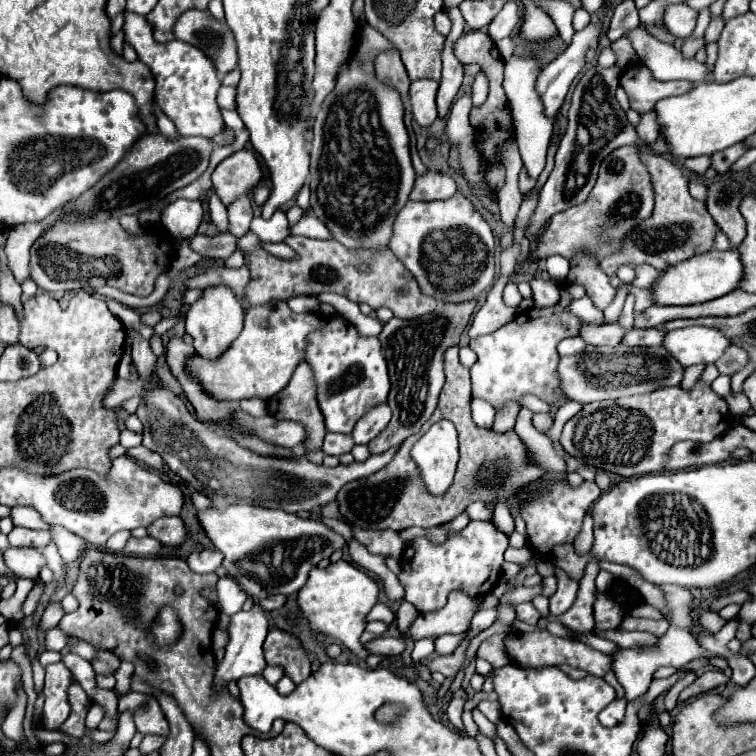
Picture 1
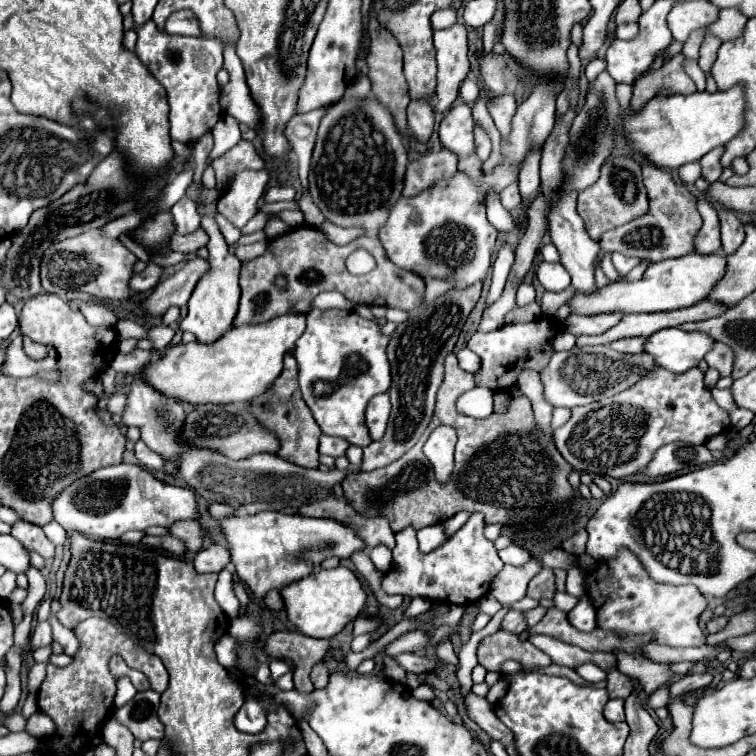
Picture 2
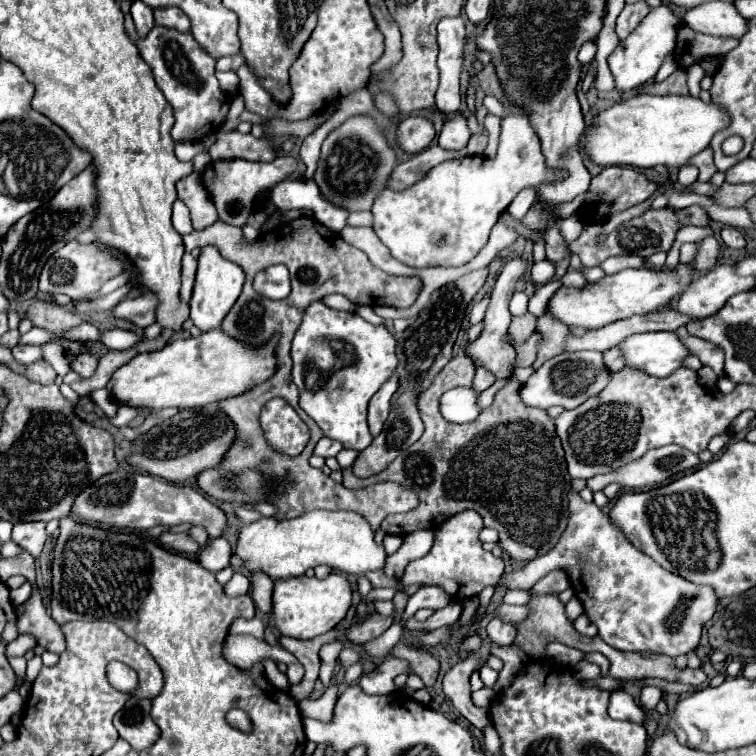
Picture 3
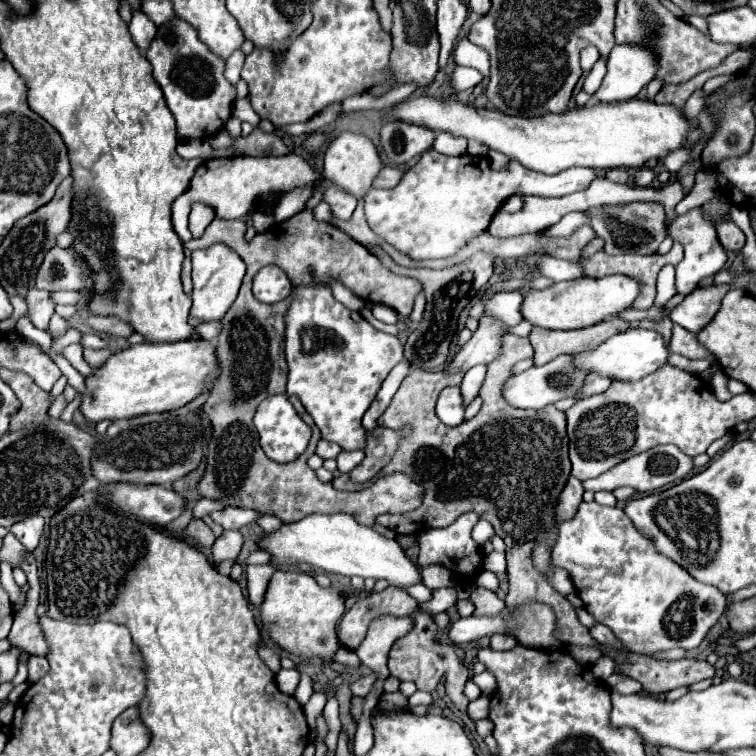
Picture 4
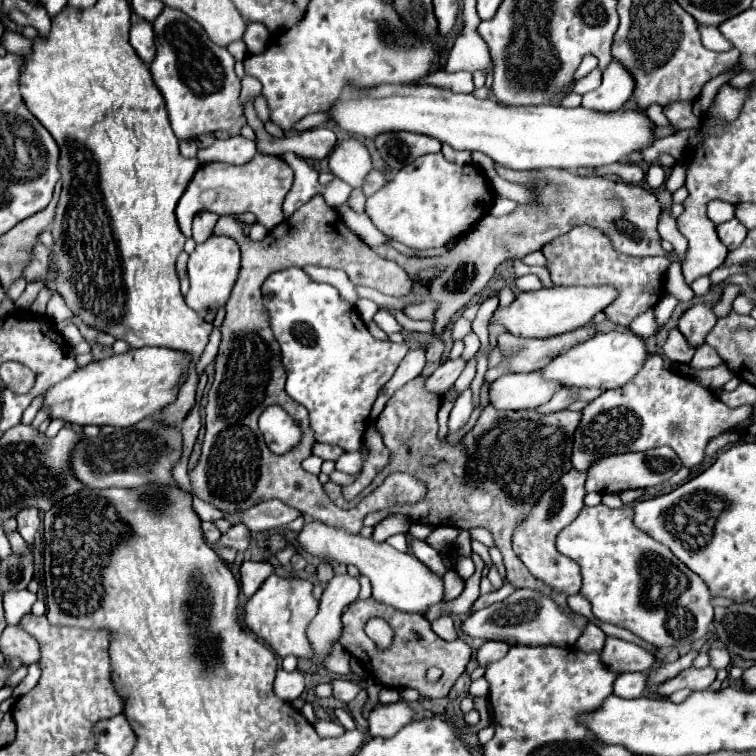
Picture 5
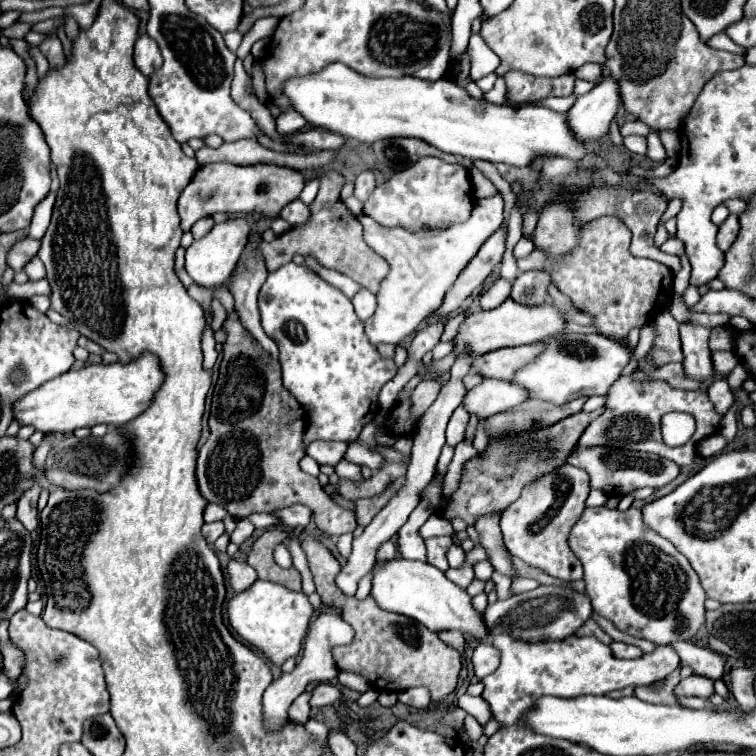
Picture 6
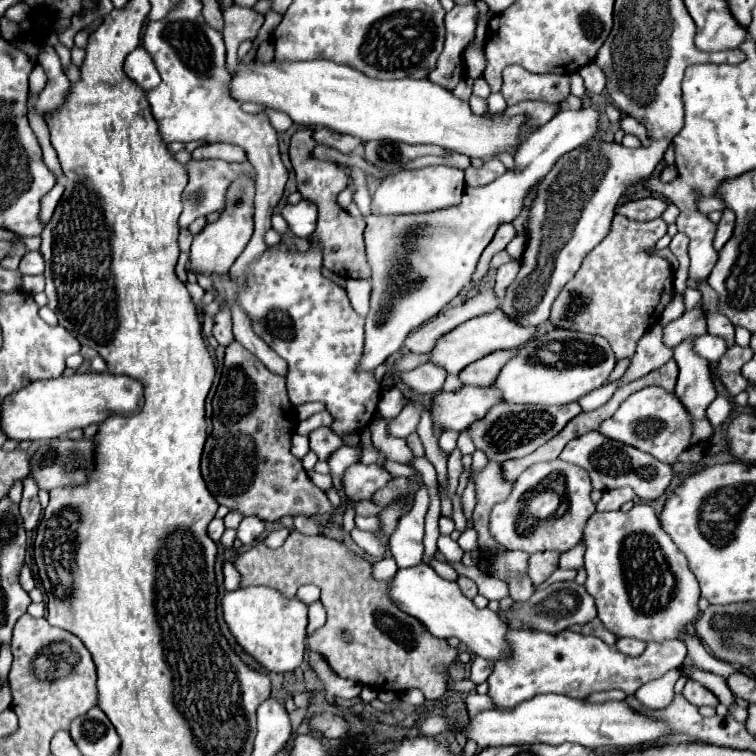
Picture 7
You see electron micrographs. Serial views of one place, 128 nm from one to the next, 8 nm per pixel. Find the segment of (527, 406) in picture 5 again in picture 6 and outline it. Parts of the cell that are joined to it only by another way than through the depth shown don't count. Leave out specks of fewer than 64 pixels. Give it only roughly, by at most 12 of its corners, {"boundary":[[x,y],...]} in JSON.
{"boundary":[[486,378],[466,392],[470,414],[488,418],[528,398],[516,382]]}

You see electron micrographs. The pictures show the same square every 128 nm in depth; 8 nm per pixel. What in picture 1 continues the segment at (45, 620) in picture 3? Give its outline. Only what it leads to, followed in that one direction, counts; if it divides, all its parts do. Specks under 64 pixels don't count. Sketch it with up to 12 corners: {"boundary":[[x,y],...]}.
{"boundary":[[72,638],[74,654],[94,660],[96,648],[84,640]]}

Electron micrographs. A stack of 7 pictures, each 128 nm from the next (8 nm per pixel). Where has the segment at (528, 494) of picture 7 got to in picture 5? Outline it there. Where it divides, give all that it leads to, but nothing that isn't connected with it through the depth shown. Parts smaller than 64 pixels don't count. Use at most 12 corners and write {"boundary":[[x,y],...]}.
{"boundary":[[570,470],[516,528],[514,550],[556,592],[578,594],[576,562],[556,534],[584,508],[584,472]]}

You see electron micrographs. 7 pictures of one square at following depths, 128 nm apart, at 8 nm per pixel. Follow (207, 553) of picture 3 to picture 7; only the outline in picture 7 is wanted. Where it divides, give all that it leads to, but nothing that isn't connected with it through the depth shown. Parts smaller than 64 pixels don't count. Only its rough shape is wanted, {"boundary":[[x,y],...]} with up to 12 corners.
{"boundary":[[244,518],[236,538],[252,544],[264,532],[260,518]]}

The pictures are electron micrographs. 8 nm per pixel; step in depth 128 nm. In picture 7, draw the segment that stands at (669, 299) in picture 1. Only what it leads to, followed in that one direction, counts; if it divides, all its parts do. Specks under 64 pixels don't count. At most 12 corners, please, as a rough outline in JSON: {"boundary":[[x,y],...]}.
{"boundary":[[502,308],[444,334],[430,362],[458,374],[496,350],[524,346],[538,328]]}

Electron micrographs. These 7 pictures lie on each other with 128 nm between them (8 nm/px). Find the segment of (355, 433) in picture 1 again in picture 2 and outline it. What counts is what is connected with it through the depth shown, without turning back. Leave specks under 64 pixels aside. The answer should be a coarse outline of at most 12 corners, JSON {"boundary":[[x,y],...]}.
{"boundary":[[374,396],[366,408],[366,426],[372,440],[384,436],[390,398]]}

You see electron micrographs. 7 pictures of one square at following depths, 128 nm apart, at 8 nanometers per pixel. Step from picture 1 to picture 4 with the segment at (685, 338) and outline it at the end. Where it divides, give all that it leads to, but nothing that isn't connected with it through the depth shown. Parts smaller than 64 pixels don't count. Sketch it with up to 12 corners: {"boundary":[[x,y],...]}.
{"boundary":[[632,330],[574,354],[582,370],[634,382],[670,356],[658,332]]}

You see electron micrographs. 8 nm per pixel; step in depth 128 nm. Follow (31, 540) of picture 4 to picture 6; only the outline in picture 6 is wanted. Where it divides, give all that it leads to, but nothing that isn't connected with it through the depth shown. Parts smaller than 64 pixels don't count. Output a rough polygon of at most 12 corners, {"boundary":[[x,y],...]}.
{"boundary":[[40,488],[18,500],[16,518],[28,532],[38,528]]}

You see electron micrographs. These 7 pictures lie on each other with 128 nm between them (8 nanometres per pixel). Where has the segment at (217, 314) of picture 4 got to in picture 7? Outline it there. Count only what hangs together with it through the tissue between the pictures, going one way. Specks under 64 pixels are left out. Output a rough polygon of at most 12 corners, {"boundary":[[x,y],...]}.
{"boundary":[[254,178],[228,188],[214,224],[194,236],[188,268],[228,274],[254,230]]}

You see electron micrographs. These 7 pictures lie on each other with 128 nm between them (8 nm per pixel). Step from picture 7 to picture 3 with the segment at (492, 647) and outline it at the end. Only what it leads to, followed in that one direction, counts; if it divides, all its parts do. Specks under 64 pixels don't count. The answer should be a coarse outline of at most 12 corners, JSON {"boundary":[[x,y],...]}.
{"boundary":[[314,510],[260,518],[234,554],[250,576],[384,568],[360,514]]}

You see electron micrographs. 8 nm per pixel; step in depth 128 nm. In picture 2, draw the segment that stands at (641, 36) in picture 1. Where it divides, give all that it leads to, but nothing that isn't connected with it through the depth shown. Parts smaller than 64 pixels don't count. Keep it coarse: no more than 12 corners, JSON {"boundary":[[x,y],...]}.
{"boundary":[[622,24],[616,28],[616,38],[632,40],[639,33],[639,25]]}

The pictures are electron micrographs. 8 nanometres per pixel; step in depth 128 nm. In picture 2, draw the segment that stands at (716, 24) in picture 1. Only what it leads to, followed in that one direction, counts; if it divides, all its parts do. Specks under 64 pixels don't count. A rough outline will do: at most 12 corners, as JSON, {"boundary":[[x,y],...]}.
{"boundary":[[704,36],[700,46],[700,68],[704,72],[712,68],[722,40]]}

